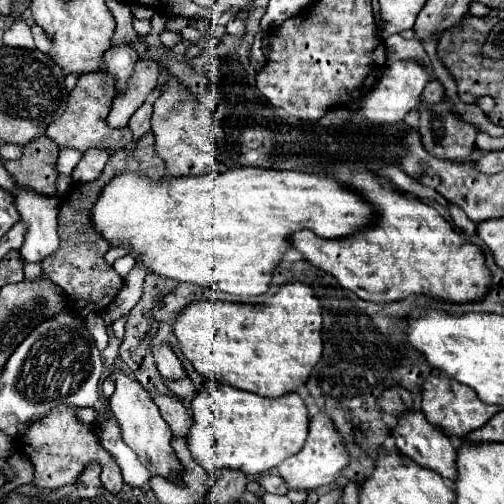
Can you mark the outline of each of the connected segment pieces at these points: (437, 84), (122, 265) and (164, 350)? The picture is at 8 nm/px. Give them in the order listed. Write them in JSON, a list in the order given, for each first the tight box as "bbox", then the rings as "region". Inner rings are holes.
[{"bbox":[422,80,444,104],"region":[[[430,80],[426,84],[422,96],[424,96],[424,100],[428,104],[436,104],[436,100],[442,100],[444,98],[444,86],[442,86],[442,82],[440,80]]]},{"bbox":[114,256,134,278],"region":[[[124,256],[124,258],[118,258],[118,260],[114,262],[114,270],[116,270],[122,278],[126,278],[132,268],[134,268],[134,256]]]},{"bbox":[154,344,186,380],"region":[[[164,344],[164,346],[154,348],[154,362],[164,380],[184,380],[186,378],[182,362],[178,360],[178,356],[172,352],[170,346]]]}]

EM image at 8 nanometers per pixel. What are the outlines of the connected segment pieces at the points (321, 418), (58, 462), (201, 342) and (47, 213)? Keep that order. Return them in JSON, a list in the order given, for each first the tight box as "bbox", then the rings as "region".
[{"bbox":[278,414,348,490],"region":[[[318,414],[310,420],[310,432],[306,438],[306,444],[300,452],[288,456],[280,466],[278,474],[286,480],[286,484],[294,490],[314,490],[324,484],[332,484],[336,476],[342,472],[342,468],[348,464],[348,452],[332,424],[332,420],[326,414]]]},{"bbox":[18,406,120,494],"region":[[[58,406],[54,408],[54,412],[48,412],[42,420],[34,422],[20,436],[20,442],[18,442],[20,450],[28,456],[28,460],[34,466],[34,472],[36,472],[34,484],[38,488],[56,490],[66,484],[74,484],[78,482],[80,474],[90,462],[98,462],[102,466],[102,474],[100,474],[102,486],[112,494],[120,492],[119,466],[114,458],[100,446],[96,435],[86,436],[86,429],[92,429],[91,425],[80,424],[68,406]]]},{"bbox":[172,284,322,396],"region":[[[292,284],[290,292],[280,290],[274,296],[274,302],[266,306],[257,306],[257,296],[246,303],[224,300],[202,300],[192,302],[178,312],[172,332],[178,340],[182,354],[192,362],[194,370],[207,379],[218,380],[221,384],[230,384],[240,390],[248,390],[262,396],[282,396],[296,390],[304,384],[318,362],[322,352],[322,318],[316,318],[316,298],[306,284]]]},{"bbox":[16,186,60,262],"region":[[[18,186],[16,208],[22,220],[28,224],[28,232],[20,248],[24,262],[42,262],[60,246],[60,238],[56,232],[58,204],[50,204],[50,200],[54,198]]]}]

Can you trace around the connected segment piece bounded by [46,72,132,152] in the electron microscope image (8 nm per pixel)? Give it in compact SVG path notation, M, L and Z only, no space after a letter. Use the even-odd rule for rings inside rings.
M82 74L78 78L76 88L68 94L68 106L64 110L64 114L54 120L48 128L46 128L46 136L52 138L58 146L68 146L68 148L76 148L80 152L88 150L88 148L124 148L126 144L132 142L132 132L130 128L122 128L122 130L110 130L106 126L106 116L108 110L112 106L112 98L114 98L114 78L108 74Z

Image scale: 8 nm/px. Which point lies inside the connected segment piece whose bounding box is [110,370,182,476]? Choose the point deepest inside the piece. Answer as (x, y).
(145, 432)

